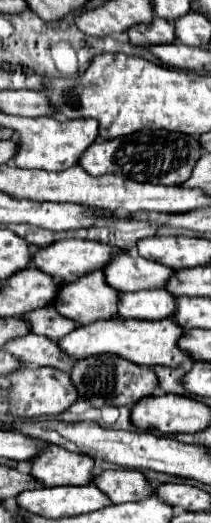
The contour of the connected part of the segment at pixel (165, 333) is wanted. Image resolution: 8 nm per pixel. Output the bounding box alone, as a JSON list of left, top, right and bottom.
[58,317,190,365]

